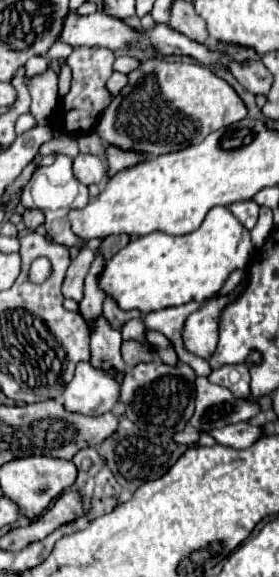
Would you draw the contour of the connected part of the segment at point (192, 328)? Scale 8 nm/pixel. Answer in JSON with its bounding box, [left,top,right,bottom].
[183,277,247,359]

